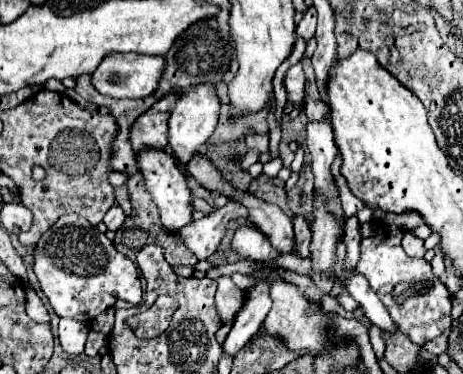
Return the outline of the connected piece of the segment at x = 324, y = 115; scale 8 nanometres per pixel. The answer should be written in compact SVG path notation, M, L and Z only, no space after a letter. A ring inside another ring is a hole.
M305 97L303 107L305 107L305 113L307 113L309 121L325 121L325 119L329 119L329 105L323 103L321 99L315 101L311 97Z

